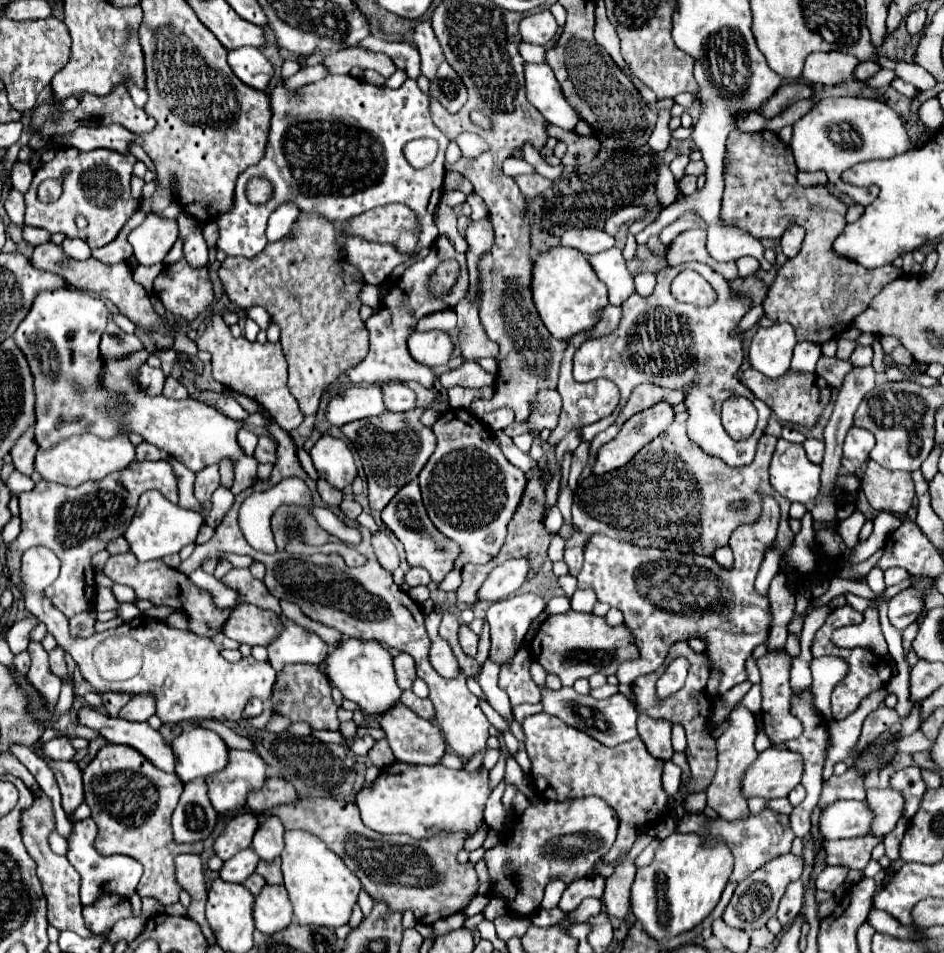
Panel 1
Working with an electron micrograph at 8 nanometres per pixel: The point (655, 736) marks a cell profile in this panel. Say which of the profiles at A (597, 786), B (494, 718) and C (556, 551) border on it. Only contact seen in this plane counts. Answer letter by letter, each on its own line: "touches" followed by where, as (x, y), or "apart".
A: touches (648, 750)
B: apart
C: apart

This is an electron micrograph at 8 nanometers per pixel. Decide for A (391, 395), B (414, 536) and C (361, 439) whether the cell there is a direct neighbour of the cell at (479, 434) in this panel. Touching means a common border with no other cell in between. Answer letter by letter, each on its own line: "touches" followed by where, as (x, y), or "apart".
A: apart
B: touches (436, 526)
C: touches (431, 454)

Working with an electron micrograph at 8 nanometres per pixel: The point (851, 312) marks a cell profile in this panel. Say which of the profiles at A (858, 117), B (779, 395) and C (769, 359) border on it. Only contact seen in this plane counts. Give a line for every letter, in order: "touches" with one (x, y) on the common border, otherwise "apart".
A: touches (793, 157)
B: apart
C: touches (792, 328)

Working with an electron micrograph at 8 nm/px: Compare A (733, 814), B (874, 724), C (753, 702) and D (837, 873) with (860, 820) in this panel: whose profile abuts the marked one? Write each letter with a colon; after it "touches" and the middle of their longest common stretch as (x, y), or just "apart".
A: apart
B: apart
C: apart
D: apart

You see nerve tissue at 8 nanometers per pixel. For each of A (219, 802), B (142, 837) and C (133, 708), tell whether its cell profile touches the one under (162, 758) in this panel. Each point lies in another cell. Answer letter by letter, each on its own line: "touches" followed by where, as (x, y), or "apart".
A: apart
B: touches (142, 756)
C: touches (131, 720)

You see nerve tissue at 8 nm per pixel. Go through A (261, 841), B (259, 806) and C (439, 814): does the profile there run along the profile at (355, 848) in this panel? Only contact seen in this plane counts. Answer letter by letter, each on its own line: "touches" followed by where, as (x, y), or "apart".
A: touches (278, 818)
B: touches (281, 804)
C: touches (390, 833)

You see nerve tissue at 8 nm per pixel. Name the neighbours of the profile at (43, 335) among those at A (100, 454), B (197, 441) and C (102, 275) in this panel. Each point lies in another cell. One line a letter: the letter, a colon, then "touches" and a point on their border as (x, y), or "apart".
A: touches (82, 434)
B: touches (114, 394)
C: touches (88, 292)

